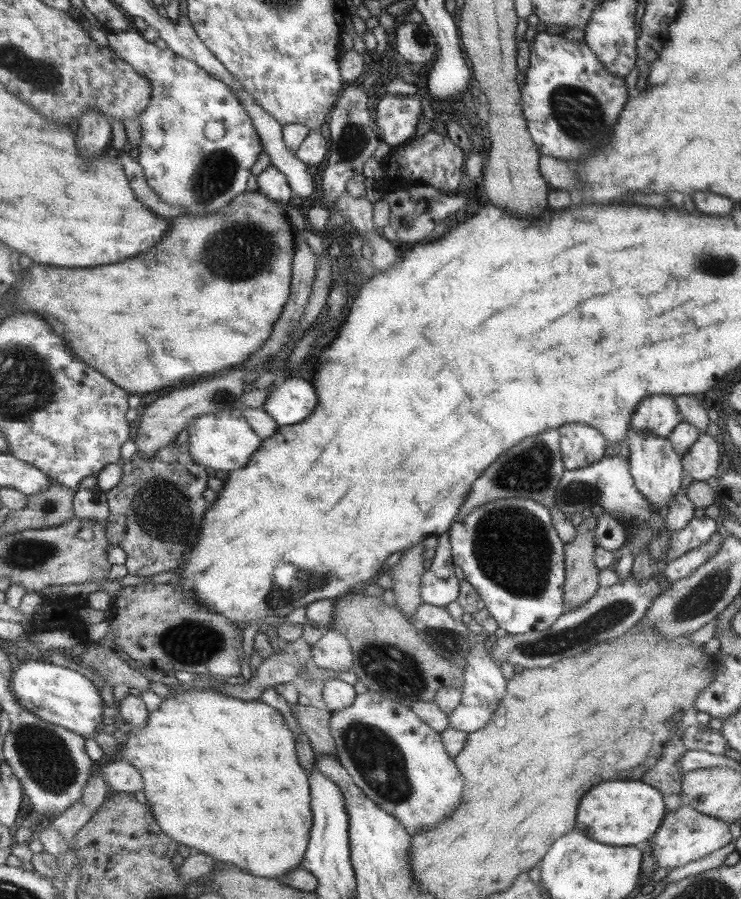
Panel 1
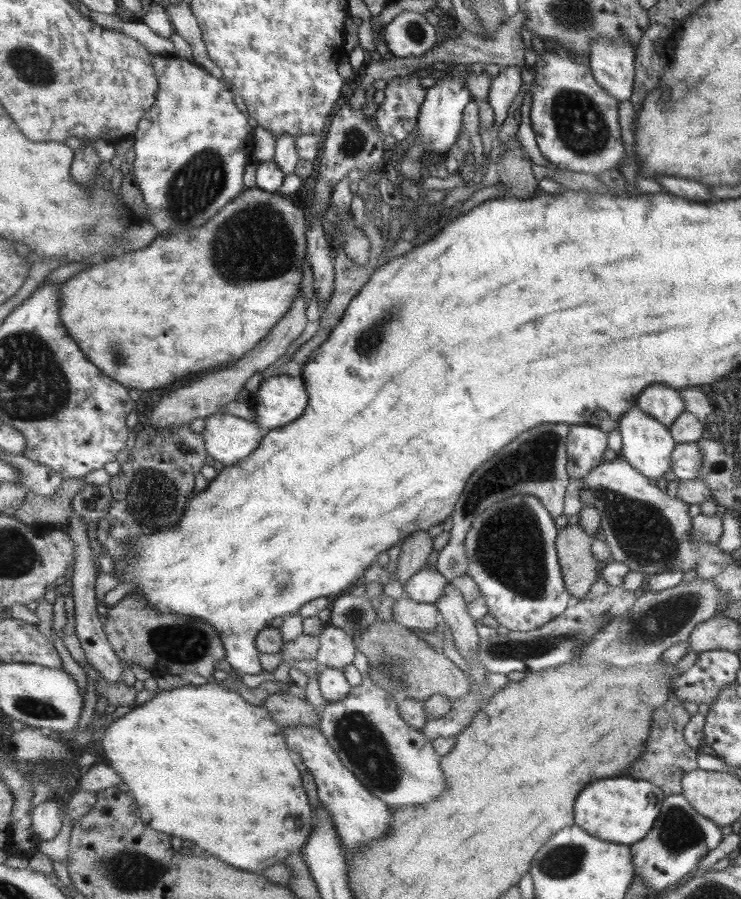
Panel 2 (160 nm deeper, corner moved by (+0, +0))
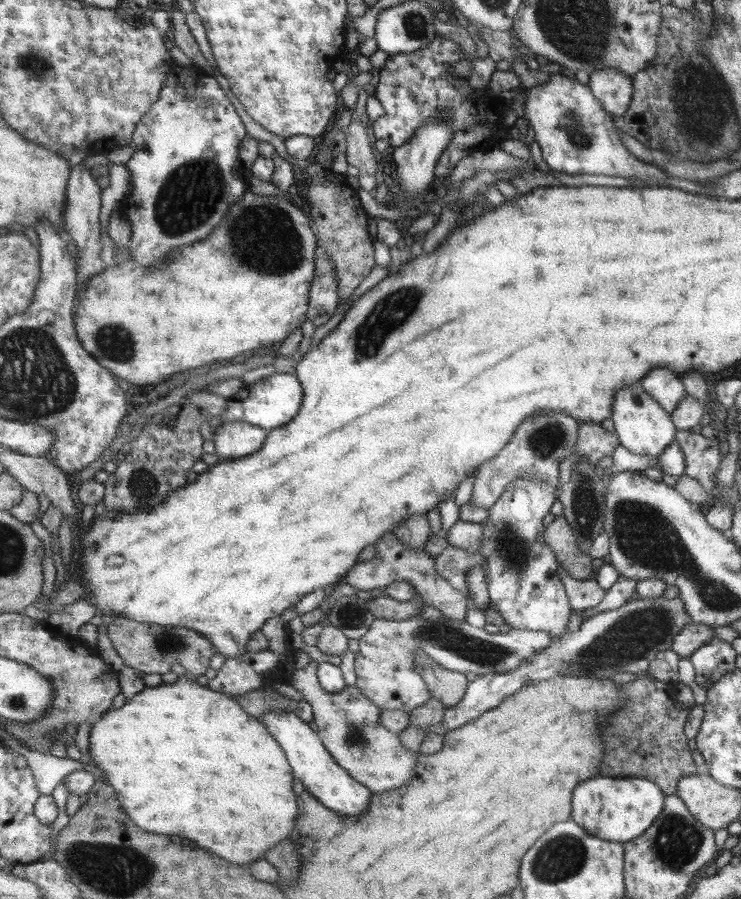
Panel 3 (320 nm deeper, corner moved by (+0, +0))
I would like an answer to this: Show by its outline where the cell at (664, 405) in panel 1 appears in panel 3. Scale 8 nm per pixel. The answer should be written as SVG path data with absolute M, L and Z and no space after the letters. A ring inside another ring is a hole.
M655 368L638 382L643 390L649 393L665 410L671 414L678 406L679 399L685 394L686 388L680 377L675 376L667 368Z

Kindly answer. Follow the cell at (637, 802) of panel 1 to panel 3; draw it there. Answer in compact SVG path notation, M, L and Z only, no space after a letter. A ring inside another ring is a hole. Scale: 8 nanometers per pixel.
M619 777L619 780L611 780L611 778L591 778L585 780L583 784L579 784L579 788L575 788L573 796L571 796L571 818L579 820L579 824L583 824L583 828L587 828L586 832L595 832L595 836L603 836L603 840L615 840L615 842L628 842L636 839L654 824L658 816L665 807L665 794L659 792L657 785L651 784L649 780L644 778Z

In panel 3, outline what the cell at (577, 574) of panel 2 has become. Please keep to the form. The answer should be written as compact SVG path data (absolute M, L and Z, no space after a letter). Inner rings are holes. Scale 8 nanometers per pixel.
M555 516L544 528L542 537L569 578L577 581L589 579L592 558L576 547L574 532L563 516Z

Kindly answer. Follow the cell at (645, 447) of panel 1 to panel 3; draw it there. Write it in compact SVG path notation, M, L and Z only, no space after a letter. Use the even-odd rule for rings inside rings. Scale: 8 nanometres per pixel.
M638 382L621 387L614 394L610 419L613 422L618 445L633 454L650 456L655 459L675 440L676 428L670 414L665 412Z

